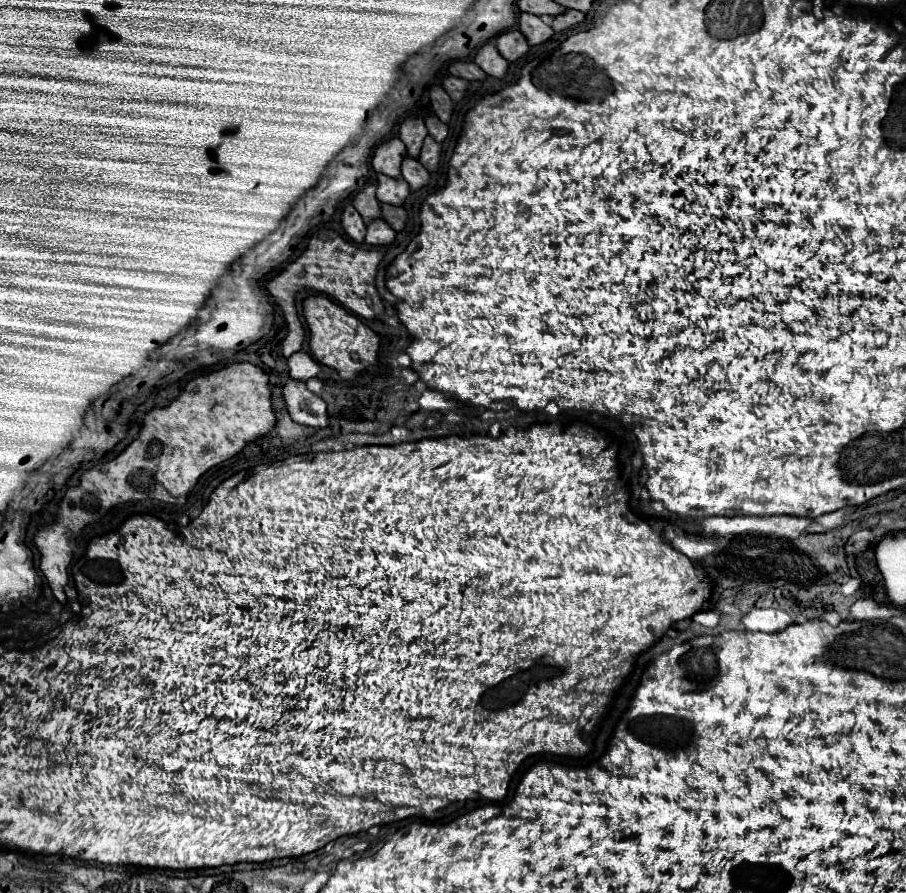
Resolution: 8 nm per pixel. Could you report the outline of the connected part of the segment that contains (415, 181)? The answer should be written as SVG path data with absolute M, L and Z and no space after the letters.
M406 157L404 163L402 163L402 177L410 185L412 191L418 191L418 189L426 187L428 179L430 179L428 171L416 159L410 159L410 157Z

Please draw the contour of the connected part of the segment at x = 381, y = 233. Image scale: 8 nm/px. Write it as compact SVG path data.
M378 219L378 221L370 221L368 223L368 233L366 233L366 243L368 245L374 245L374 247L380 247L380 245L390 245L394 241L394 231L392 227Z

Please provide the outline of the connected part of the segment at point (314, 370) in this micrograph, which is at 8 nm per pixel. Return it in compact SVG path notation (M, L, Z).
M304 351L288 357L288 367L290 367L290 377L294 381L308 381L320 373L320 363Z

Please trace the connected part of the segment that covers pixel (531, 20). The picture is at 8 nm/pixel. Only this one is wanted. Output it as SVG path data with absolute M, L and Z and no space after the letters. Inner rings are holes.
M520 13L518 27L526 35L530 45L542 45L548 39L552 39L552 35L554 35L554 29L550 25L546 25L542 17L530 15L530 13Z

